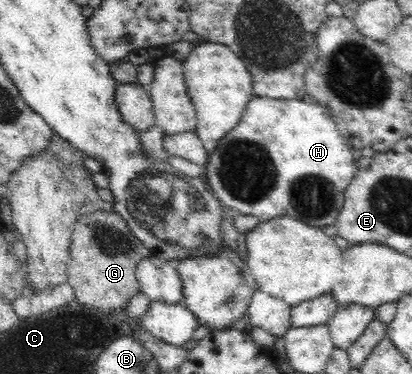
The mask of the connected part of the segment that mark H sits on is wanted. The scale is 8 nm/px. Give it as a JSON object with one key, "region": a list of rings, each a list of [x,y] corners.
{"region":[[[255,96],[247,104],[243,115],[239,119],[239,123],[229,133],[225,134],[225,137],[219,142],[217,149],[209,155],[204,167],[205,181],[215,191],[215,196],[223,206],[230,207],[239,214],[258,217],[261,222],[269,221],[273,217],[289,216],[297,217],[297,220],[305,221],[305,225],[313,227],[327,227],[331,223],[335,223],[335,219],[337,219],[337,215],[339,215],[339,211],[341,211],[344,204],[345,187],[353,181],[353,178],[358,173],[357,163],[365,152],[353,147],[341,137],[337,127],[335,127],[335,123],[333,123],[333,118],[329,117],[329,115],[329,110],[324,105],[314,104],[307,100],[277,100]]]}

